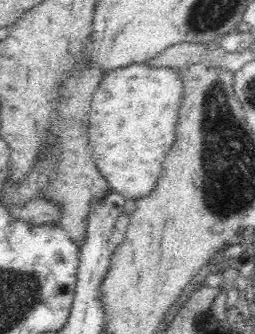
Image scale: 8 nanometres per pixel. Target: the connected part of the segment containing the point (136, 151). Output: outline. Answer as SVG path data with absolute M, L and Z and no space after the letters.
M139 62L105 75L91 103L89 141L95 167L109 181L111 191L134 200L153 191L163 171L161 161L175 139L182 91L182 81L175 68Z

